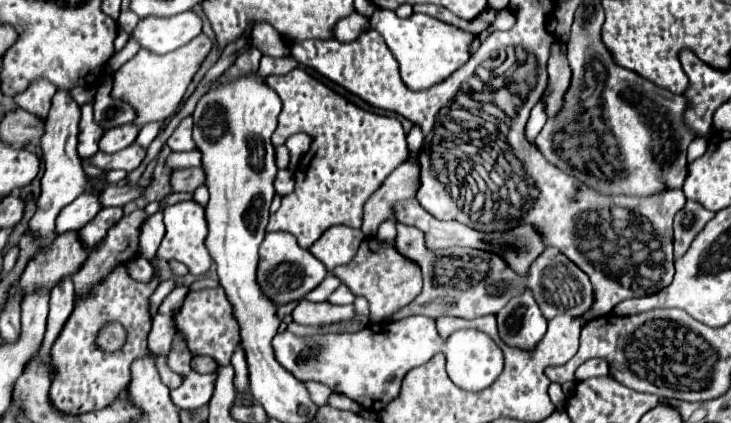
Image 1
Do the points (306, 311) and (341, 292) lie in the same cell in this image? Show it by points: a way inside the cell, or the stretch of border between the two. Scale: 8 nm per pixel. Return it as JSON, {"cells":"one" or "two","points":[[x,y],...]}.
{"cells":"two","points":[[327,301],[329,302],[329,304],[338,307],[344,305],[352,305]]}

